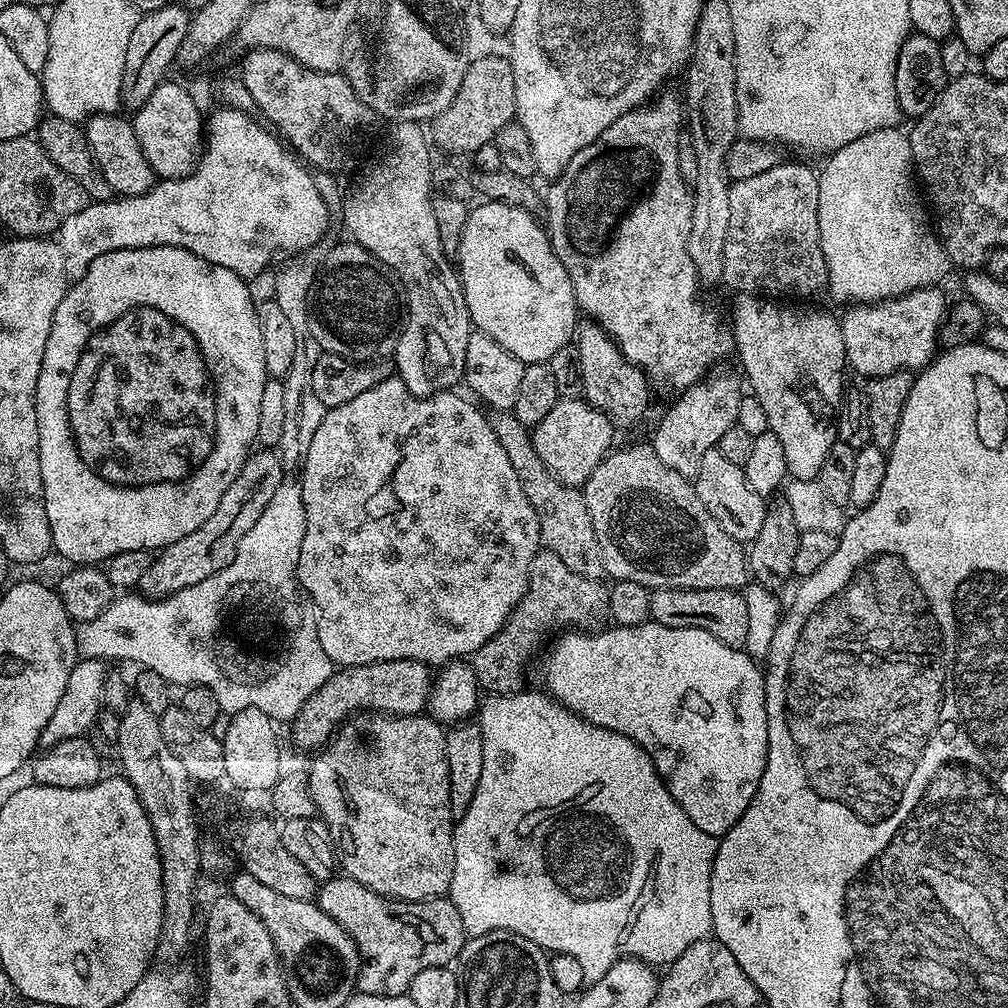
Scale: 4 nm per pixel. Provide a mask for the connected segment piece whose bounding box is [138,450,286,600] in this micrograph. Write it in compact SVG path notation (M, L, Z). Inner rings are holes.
M256 450L249 455L248 461L238 470L238 478L230 482L230 490L222 494L222 502L218 502L218 510L194 530L194 534L186 534L186 538L178 538L170 546L166 546L153 559L150 570L142 574L139 591L150 600L164 600L178 590L186 590L186 586L194 586L210 578L210 574L218 574L234 558L238 550L238 542L246 538L250 526L262 518L262 510L270 506L270 498L274 498L274 490L285 478L284 463L272 450Z

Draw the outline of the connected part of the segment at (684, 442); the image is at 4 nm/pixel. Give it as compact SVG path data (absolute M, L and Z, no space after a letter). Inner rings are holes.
M713 371L700 383L683 389L677 395L680 397L665 410L656 433L650 437L652 449L656 451L658 458L662 458L662 462L666 462L670 470L678 470L678 474L689 478L695 477L702 462L702 454L713 451L718 438L722 438L722 434L726 434L726 430L730 430L730 426L734 426L738 418L738 406L742 395L741 377L720 371Z

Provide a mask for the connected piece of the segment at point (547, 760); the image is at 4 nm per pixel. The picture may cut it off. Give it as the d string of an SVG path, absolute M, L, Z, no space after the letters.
M528 691L512 692L508 696L489 695L488 701L485 699L478 708L478 723L482 730L482 778L478 790L474 790L474 798L470 798L470 806L454 824L454 878L448 891L465 933L473 937L494 930L513 932L534 942L545 953L570 954L570 958L575 958L582 966L582 974L588 982L602 978L610 966L625 958L653 966L672 964L686 954L694 942L712 936L710 874L716 857L717 837L706 834L706 830L698 830L698 826L686 818L682 806L674 802L670 790L660 781L652 759L634 741L614 730L594 726L577 712L553 700L547 691Z

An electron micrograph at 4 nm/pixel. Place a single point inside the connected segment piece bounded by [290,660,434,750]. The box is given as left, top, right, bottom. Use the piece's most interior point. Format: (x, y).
(392, 687)

